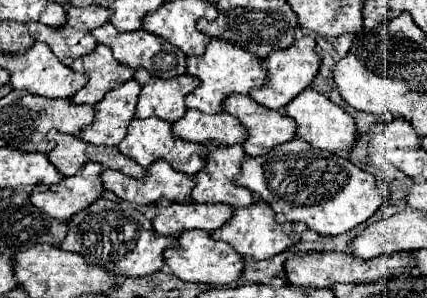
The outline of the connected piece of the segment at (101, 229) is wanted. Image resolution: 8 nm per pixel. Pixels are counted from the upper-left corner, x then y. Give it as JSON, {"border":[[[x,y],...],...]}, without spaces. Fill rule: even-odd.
{"border":[[[99,198],[95,204],[75,214],[69,222],[69,234],[61,244],[61,250],[77,252],[93,266],[103,266],[115,276],[147,276],[159,272],[165,264],[163,252],[167,248],[179,248],[177,238],[155,234],[151,220],[147,220],[129,202],[111,202]]]}

